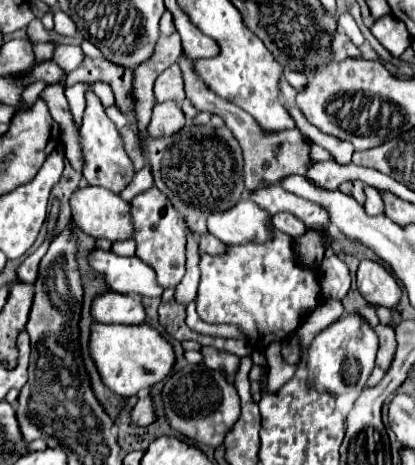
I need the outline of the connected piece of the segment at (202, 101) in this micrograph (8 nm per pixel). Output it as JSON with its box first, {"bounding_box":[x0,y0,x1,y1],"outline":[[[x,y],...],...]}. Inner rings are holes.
{"bounding_box":[178,55,312,191],"outline":[[[184,55],[178,59],[178,65],[184,73],[184,89],[186,89],[186,99],[190,99],[190,103],[198,109],[198,111],[208,111],[212,115],[220,115],[226,123],[226,127],[234,133],[234,137],[238,139],[242,153],[244,153],[244,183],[248,191],[254,191],[258,187],[266,187],[266,185],[274,185],[276,181],[280,181],[280,177],[288,177],[288,173],[308,173],[308,169],[312,167],[312,157],[310,157],[310,141],[304,139],[304,135],[298,129],[290,129],[284,133],[264,133],[256,121],[242,111],[240,107],[216,97],[214,93],[210,93],[204,83],[200,83],[196,79],[196,75],[190,69],[190,59],[186,59]]]}

